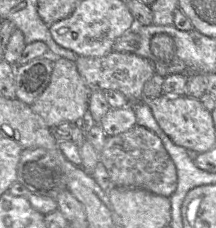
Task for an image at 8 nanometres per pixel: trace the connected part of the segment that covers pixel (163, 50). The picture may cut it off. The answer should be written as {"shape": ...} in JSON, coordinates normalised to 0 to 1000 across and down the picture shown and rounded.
{"shape":[[[764,145],[713,154],[694,175],[694,219],[718,254],[708,276],[722,325],[755,338],[787,325],[880,325],[861,285],[815,246],[810,193],[792,158]]]}

